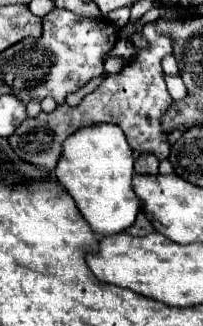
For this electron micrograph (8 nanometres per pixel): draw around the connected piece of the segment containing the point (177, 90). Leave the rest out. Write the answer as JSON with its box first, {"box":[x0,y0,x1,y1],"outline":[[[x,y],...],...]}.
{"box":[165,74,187,100],"outline":[[[165,74],[165,84],[167,84],[169,94],[171,94],[173,100],[181,100],[181,98],[185,98],[187,90],[185,90],[183,80],[181,80],[179,76],[167,76],[167,74]]]}

